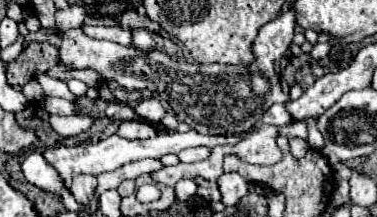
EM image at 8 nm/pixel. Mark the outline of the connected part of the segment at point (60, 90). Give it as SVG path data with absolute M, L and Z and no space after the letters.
M35 72L35 80L41 84L43 92L47 96L59 96L59 98L65 98L65 100L75 100L75 96L69 92L67 84L63 80L57 80L57 78L51 78L51 76L45 76L41 72Z

